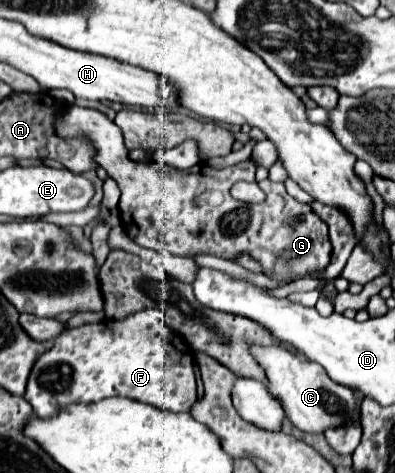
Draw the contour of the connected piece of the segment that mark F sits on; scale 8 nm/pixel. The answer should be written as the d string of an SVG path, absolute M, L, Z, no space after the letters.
M149 308L127 316L125 320L103 320L97 324L85 324L75 330L65 330L55 338L53 350L45 352L33 366L25 400L33 406L35 416L55 418L63 408L71 404L99 402L111 396L125 396L139 402L147 402L171 412L189 412L197 402L197 386L193 374L191 348L183 336L165 332L163 310Z

